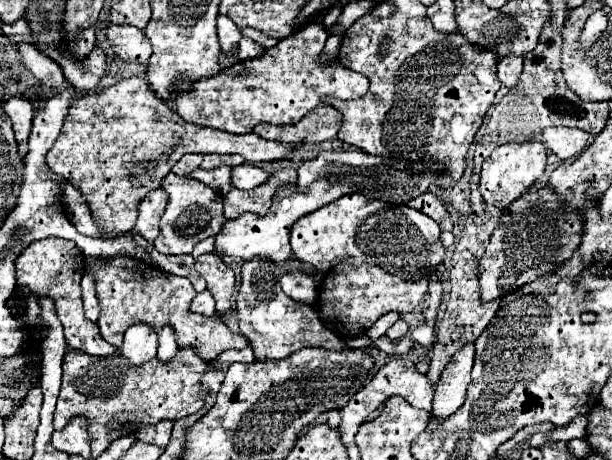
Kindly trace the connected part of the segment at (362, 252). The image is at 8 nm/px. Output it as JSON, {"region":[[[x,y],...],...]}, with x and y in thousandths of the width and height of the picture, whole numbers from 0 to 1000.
{"region":[[[565,422],[533,443],[529,452],[520,452],[520,461],[507,461],[493,470],[474,504],[474,530],[484,561],[490,570],[510,574],[520,591],[533,591],[556,570],[572,570],[572,574],[598,570],[598,574],[618,574],[657,609],[699,604],[716,587],[716,578],[729,557],[729,539],[719,526],[719,491],[706,474],[657,443],[601,435],[592,422]]]}

